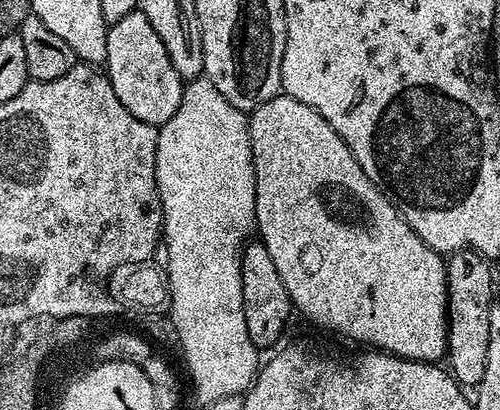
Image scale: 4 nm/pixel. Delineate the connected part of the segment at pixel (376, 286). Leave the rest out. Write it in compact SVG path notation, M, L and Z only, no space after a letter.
M280 93L274 95L256 107L249 115L251 129L251 148L255 158L255 225L257 235L269 249L269 257L273 257L273 265L277 265L277 274L280 275L285 289L291 298L291 306L307 319L312 319L319 327L328 327L339 335L348 335L359 343L367 343L372 348L384 353L399 355L402 359L416 359L422 363L439 363L447 353L447 265L444 256L435 251L405 221L399 208L387 198L387 194L379 190L379 184L374 183L357 165L353 153L341 141L341 137L309 105L297 101L291 95Z

